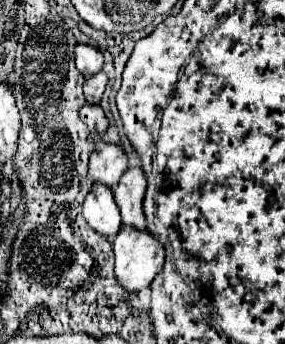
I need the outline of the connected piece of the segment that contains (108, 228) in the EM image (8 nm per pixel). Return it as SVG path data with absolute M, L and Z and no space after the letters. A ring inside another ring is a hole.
M105 184L91 186L83 202L83 216L89 226L107 240L113 240L121 228L121 216L117 212L113 192L111 188L105 188Z

